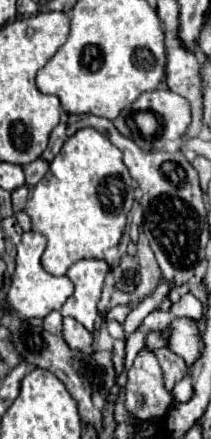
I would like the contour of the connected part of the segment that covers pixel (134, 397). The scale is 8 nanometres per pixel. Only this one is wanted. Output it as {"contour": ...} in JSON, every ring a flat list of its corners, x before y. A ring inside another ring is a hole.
{"contour":[[151,349,139,351,127,377,127,411,141,421,165,419,177,401,165,389,163,371]]}

